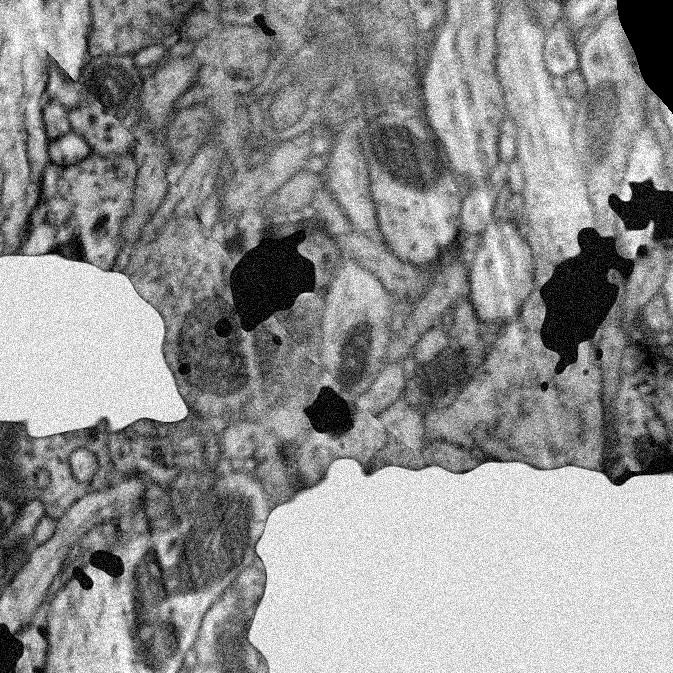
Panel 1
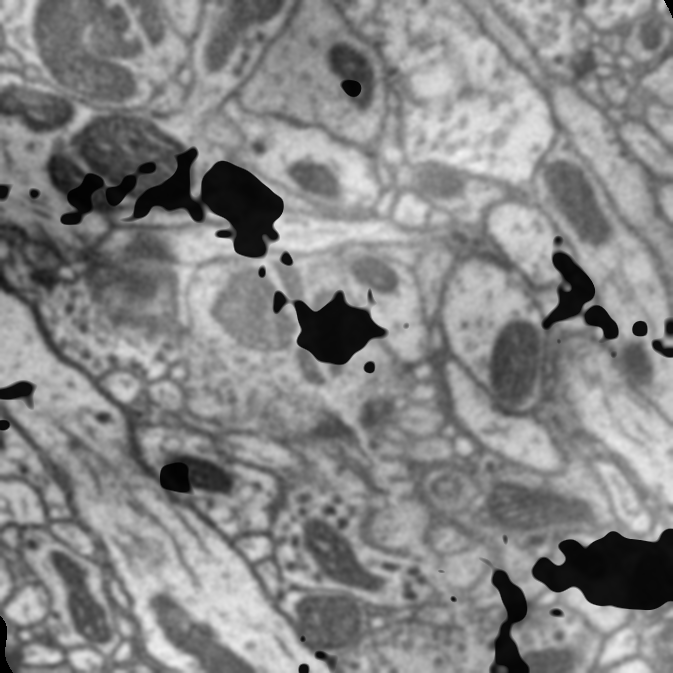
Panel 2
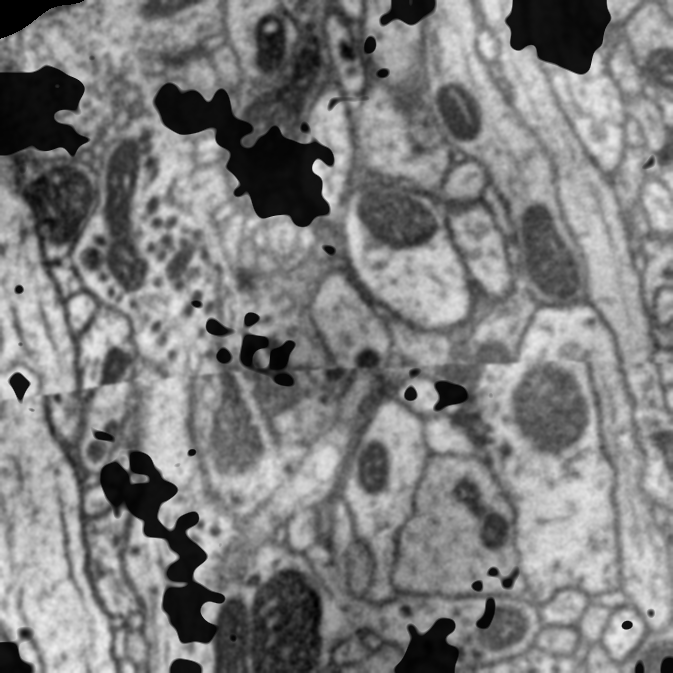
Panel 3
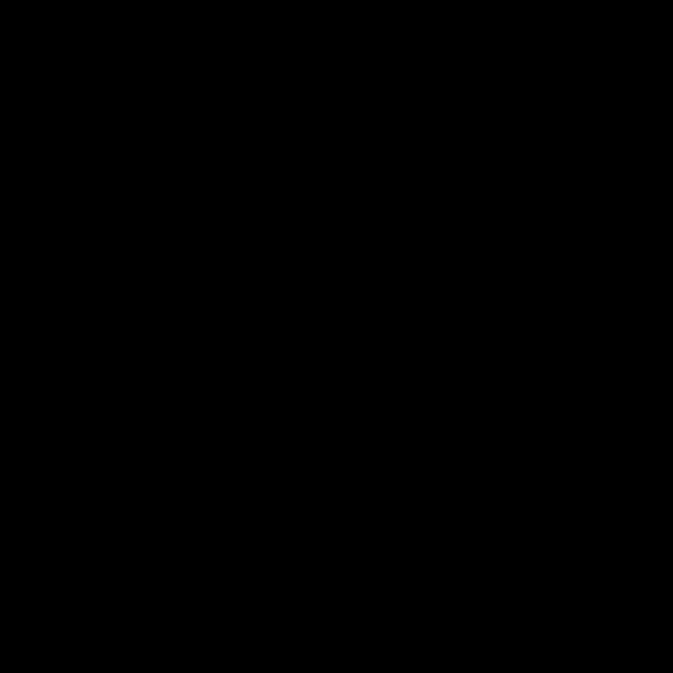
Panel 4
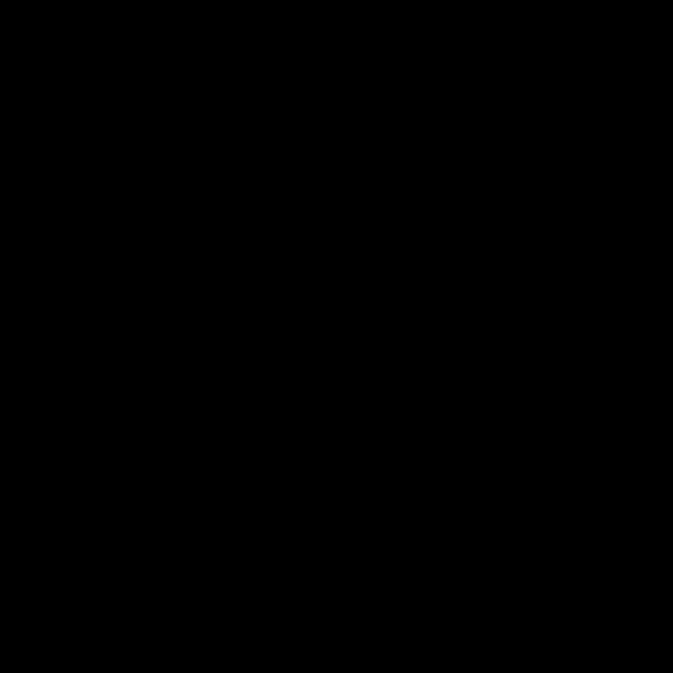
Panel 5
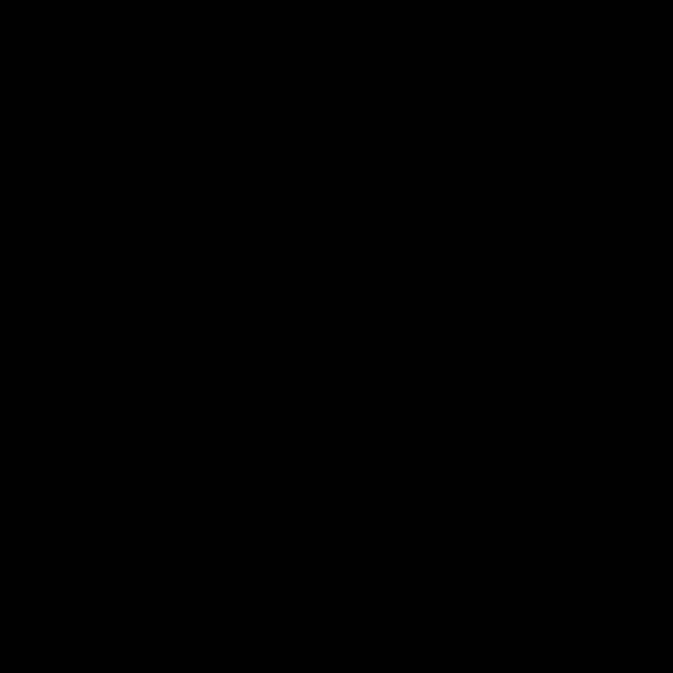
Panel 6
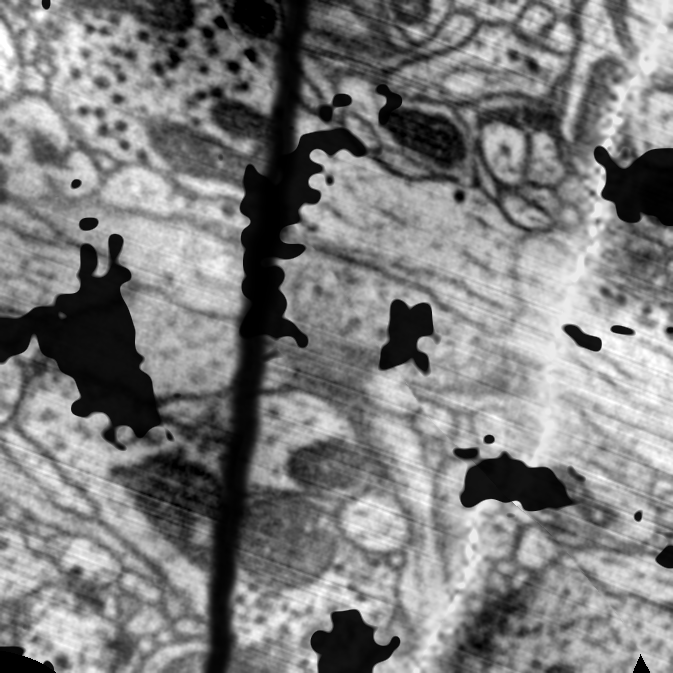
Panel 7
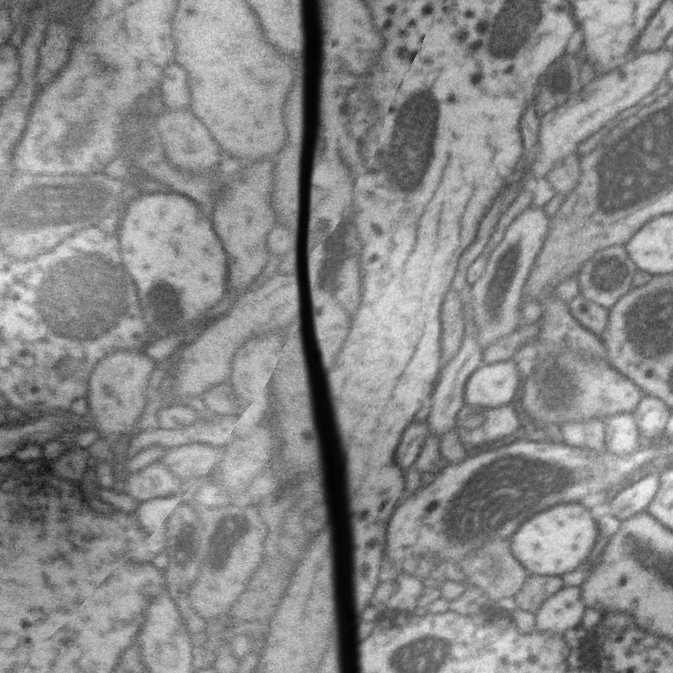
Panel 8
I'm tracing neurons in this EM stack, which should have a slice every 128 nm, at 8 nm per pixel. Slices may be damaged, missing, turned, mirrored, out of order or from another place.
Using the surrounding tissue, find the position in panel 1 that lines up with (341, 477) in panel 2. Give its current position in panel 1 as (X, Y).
(206, 188)

